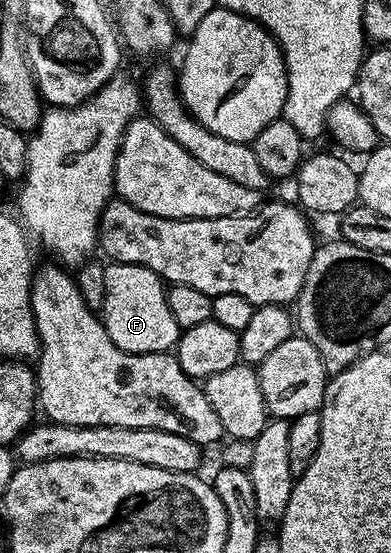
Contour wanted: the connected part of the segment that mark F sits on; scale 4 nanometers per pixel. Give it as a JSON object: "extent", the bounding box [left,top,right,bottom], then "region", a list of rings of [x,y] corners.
{"extent":[100,262,180,354],"region":[[[110,262],[104,270],[104,302],[100,319],[108,330],[108,338],[120,346],[125,352],[136,354],[152,354],[153,352],[170,352],[177,345],[180,329],[170,309],[166,297],[168,288],[161,276],[139,264],[120,264]]]}

